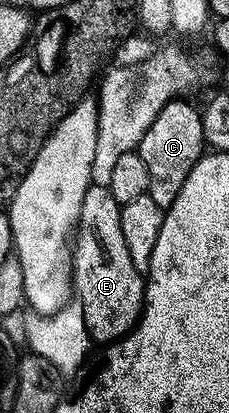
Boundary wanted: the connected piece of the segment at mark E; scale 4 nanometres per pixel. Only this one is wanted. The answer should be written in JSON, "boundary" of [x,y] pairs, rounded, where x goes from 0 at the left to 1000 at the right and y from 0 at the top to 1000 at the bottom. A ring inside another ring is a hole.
{"boundary":[[[393,443],[380,470],[362,470],[314,593],[328,717],[362,741],[393,826],[428,823],[441,838],[533,823],[616,772],[616,748],[633,743],[633,678],[572,634],[537,581],[528,501],[472,453]]]}

